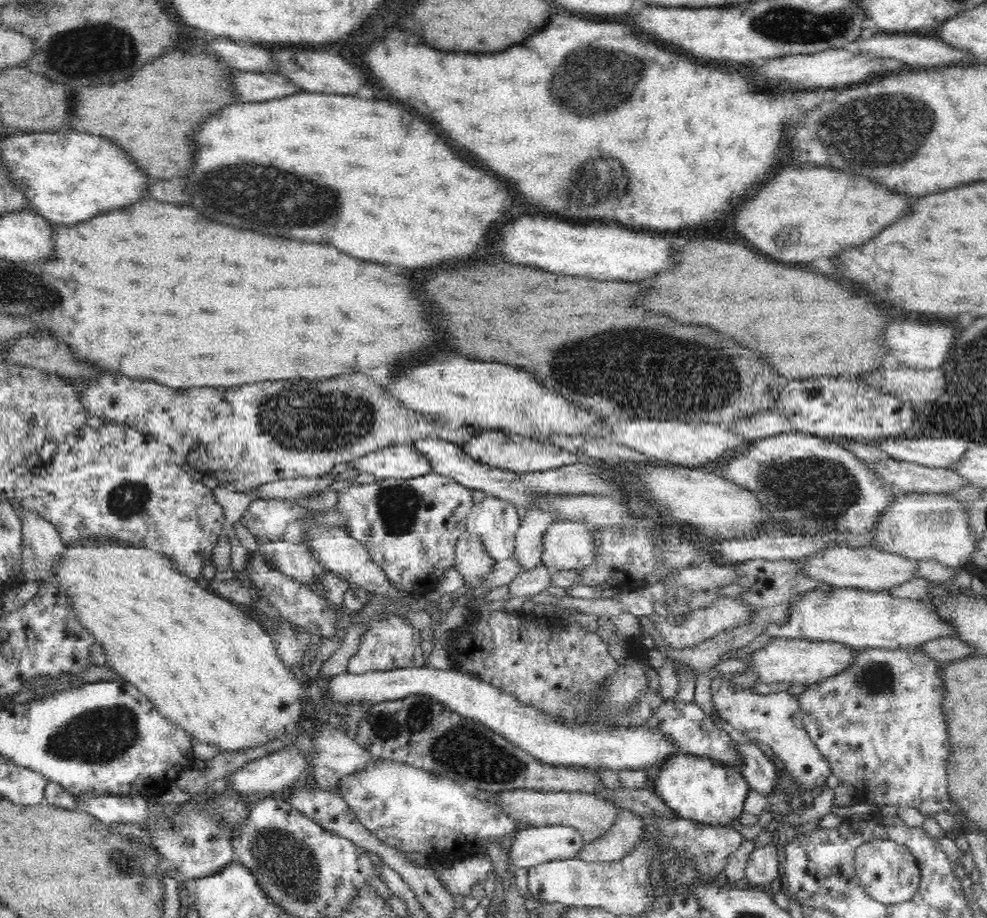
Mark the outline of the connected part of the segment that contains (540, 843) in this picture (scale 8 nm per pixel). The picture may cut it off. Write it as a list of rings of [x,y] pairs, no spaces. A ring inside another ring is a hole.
[[[569,826],[521,829],[513,837],[510,864],[533,867],[544,862],[577,858],[586,844],[582,834]]]

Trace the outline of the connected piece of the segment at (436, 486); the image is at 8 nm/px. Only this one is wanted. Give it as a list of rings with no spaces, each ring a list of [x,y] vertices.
[[[434,472],[416,478],[383,478],[371,484],[351,485],[342,488],[337,505],[348,517],[347,532],[366,545],[370,557],[380,564],[392,583],[400,589],[425,594],[434,591],[438,578],[448,569],[454,568],[458,538],[467,531],[467,517],[473,508],[473,490],[458,483],[450,476]]]

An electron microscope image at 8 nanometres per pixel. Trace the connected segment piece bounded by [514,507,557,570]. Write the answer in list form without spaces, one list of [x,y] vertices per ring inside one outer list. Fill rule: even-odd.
[[[540,507],[529,508],[521,521],[521,527],[516,535],[514,557],[522,561],[524,570],[542,564],[544,536],[546,536],[546,530],[557,522],[556,516],[557,514],[551,508],[546,508],[546,510]]]

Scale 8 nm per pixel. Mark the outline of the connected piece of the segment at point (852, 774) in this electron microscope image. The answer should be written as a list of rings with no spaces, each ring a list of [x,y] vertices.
[[[864,648],[852,668],[807,685],[800,694],[806,731],[832,765],[833,775],[840,782],[858,788],[870,804],[914,807],[928,817],[952,810],[948,784],[952,742],[942,708],[946,700],[944,665],[920,650]]]

